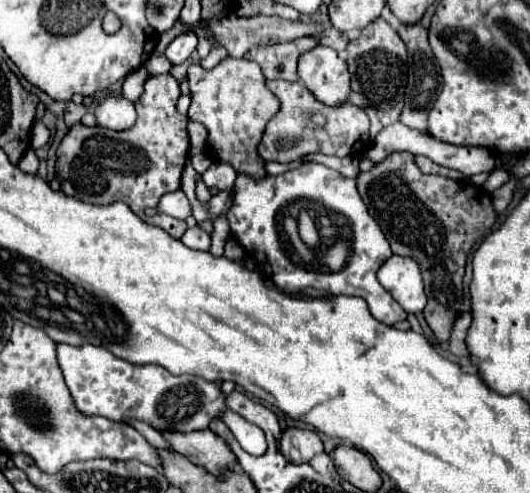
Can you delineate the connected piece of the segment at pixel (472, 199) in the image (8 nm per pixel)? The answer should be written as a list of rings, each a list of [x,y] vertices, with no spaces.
[[[393,152],[383,162],[375,164],[369,172],[361,172],[357,176],[357,190],[363,202],[367,204],[369,214],[373,216],[373,220],[381,226],[383,234],[387,236],[393,252],[399,256],[411,256],[421,266],[425,294],[429,298],[423,310],[423,316],[441,344],[449,340],[453,322],[459,316],[459,308],[463,304],[463,274],[465,274],[467,252],[477,242],[477,238],[481,238],[483,234],[491,230],[497,218],[493,204],[491,204],[491,194],[481,186],[475,186],[475,184],[469,186],[469,184],[471,182],[467,180],[457,182],[457,180],[443,178],[443,176],[423,174],[415,164],[415,156],[409,152]]]

